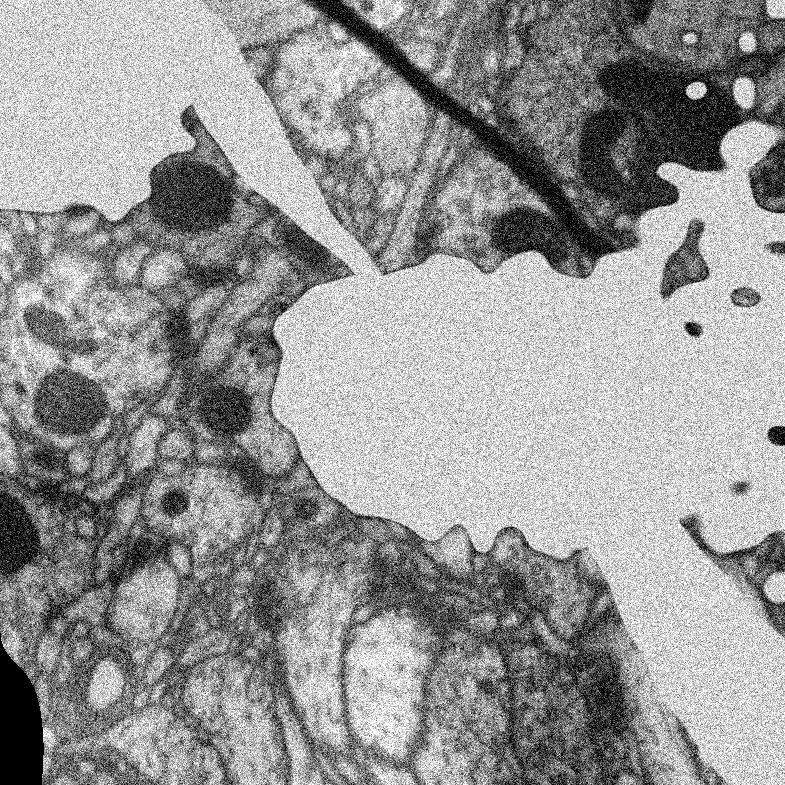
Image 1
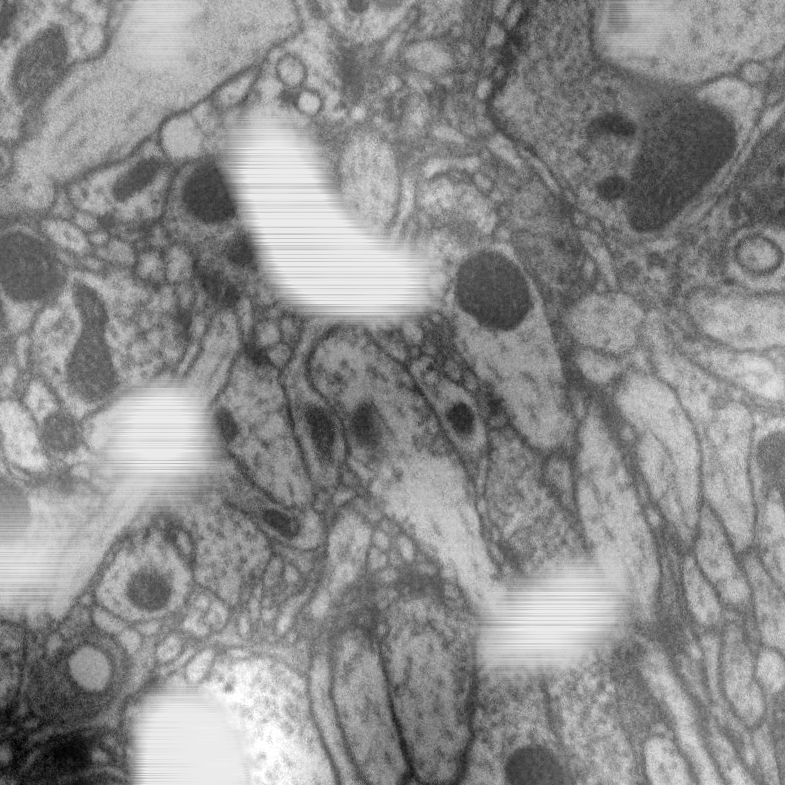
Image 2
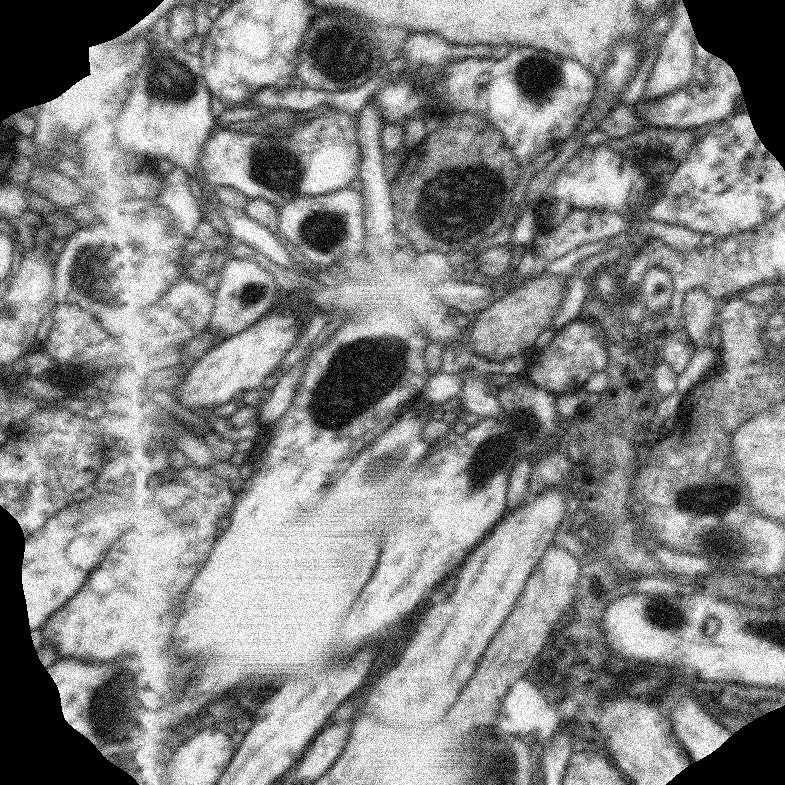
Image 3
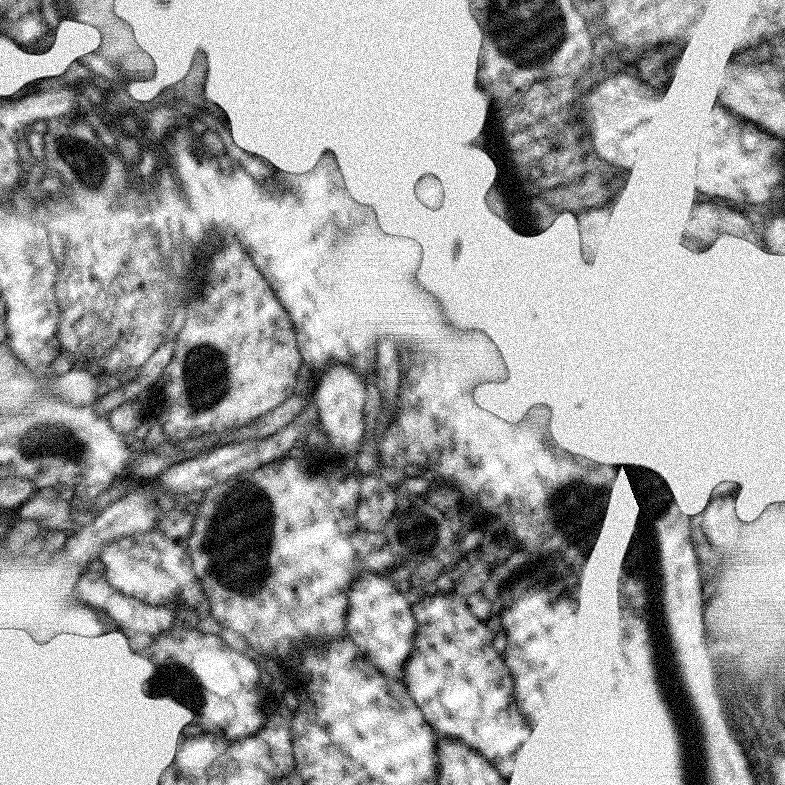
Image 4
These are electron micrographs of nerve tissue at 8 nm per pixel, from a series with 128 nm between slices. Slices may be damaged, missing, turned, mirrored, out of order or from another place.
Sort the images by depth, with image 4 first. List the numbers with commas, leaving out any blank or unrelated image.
4, 1, 2, 3

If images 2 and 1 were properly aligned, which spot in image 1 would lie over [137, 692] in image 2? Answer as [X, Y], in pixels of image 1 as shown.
[140, 710]

